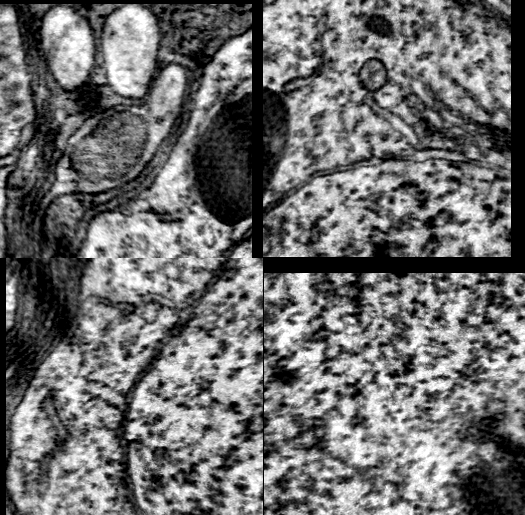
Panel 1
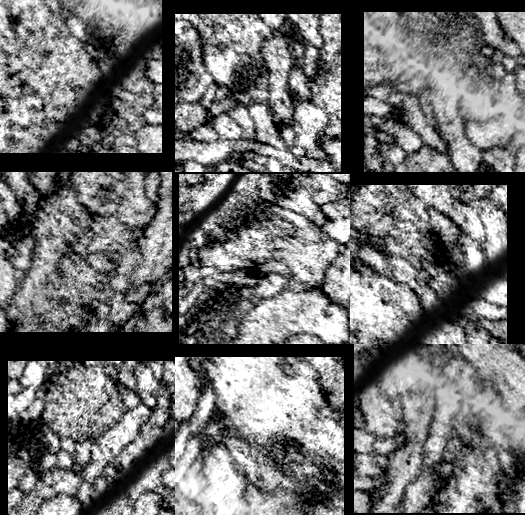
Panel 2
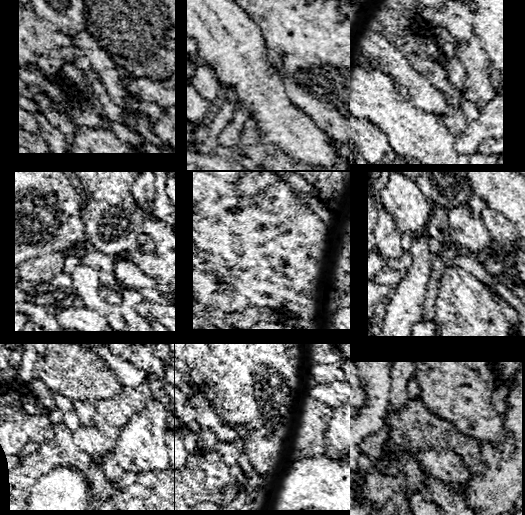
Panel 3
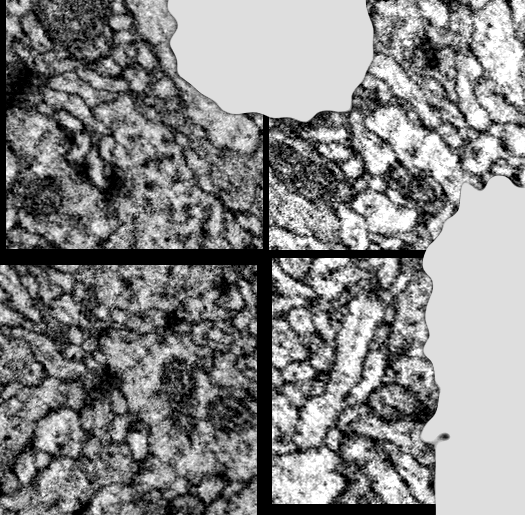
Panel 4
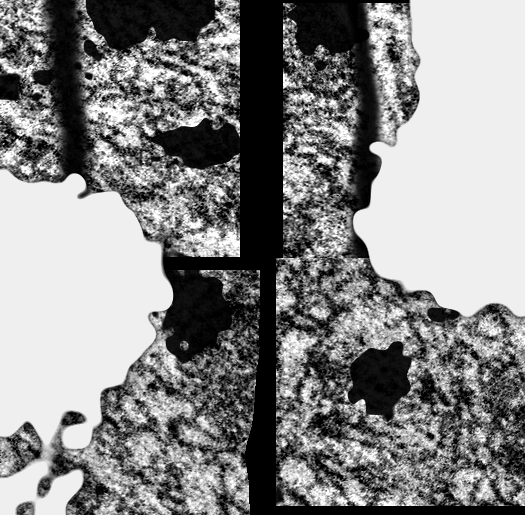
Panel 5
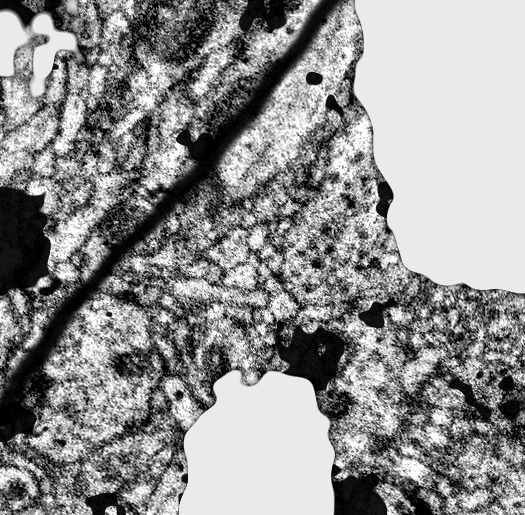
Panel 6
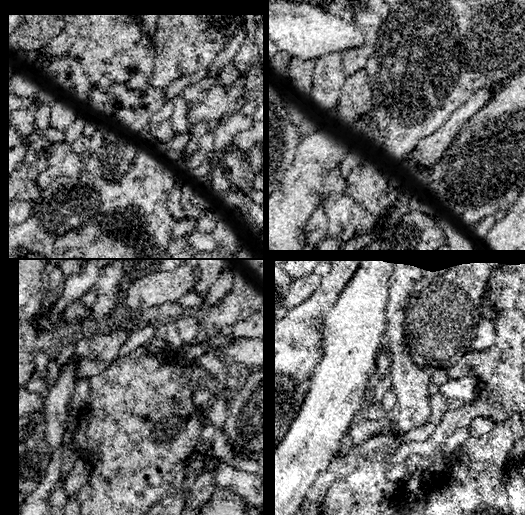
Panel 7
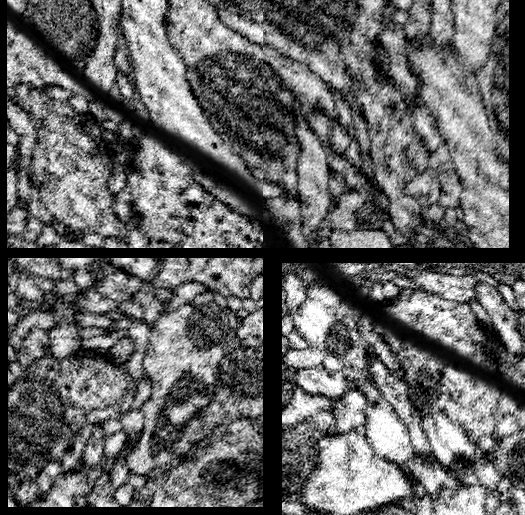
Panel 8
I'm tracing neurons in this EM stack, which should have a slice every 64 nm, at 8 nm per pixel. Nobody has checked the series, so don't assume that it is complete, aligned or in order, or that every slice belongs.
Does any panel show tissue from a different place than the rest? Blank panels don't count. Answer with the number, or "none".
1

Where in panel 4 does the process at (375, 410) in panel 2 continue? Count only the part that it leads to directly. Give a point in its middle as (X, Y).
(355, 234)

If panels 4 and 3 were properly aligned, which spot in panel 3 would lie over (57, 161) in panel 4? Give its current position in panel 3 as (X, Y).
(128, 189)

